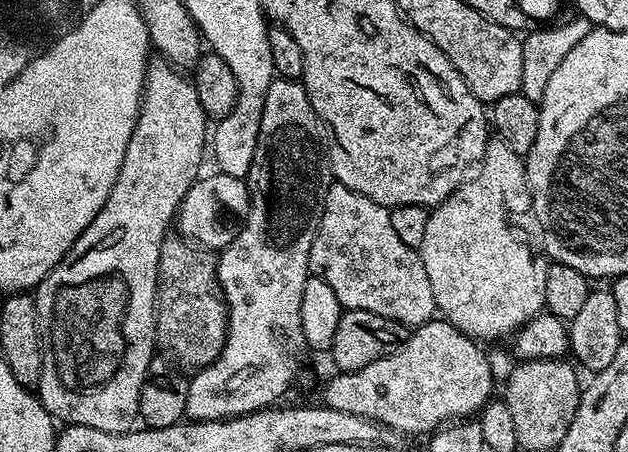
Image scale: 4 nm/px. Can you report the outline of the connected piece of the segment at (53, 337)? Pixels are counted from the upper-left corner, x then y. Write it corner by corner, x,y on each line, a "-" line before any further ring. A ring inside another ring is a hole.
153,59
149,63
148,73
144,76
144,97
140,100
140,113
136,119
134,134
130,134
130,146
126,146
126,158
122,158
122,170
118,170
118,178
114,182
114,190
110,190
110,198
106,198
106,202
94,218
94,222
90,222
90,226
86,226
86,230
74,242
72,249
60,259
58,266
54,266
54,270
50,270
48,277
34,289
36,309
40,319
40,339
44,345
44,369
38,385
38,395
46,411
52,413
57,421
64,420
65,425
94,426
94,430
106,430
107,432
131,432
137,427
142,386
150,375
154,359
152,351
157,351
158,348
156,289
160,286
162,246
169,235
168,227
171,224
173,227
174,221
177,219
184,196
201,175
200,163
204,160
204,135
207,132
209,135
210,124
206,119
193,81
183,71
173,68
166,59

